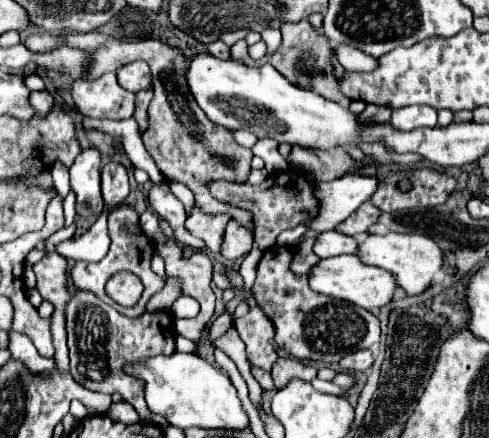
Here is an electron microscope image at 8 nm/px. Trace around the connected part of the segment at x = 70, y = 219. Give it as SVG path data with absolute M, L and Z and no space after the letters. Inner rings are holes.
M70 190L63 202L65 227L69 227L74 222L76 216L75 204L76 204L75 194L72 190Z

